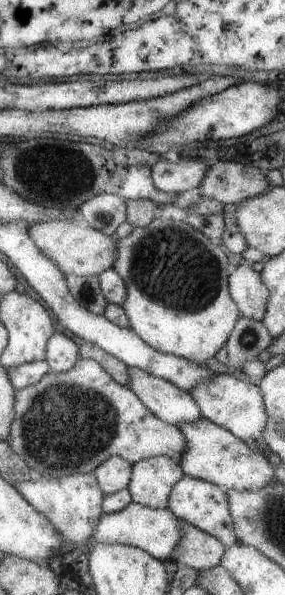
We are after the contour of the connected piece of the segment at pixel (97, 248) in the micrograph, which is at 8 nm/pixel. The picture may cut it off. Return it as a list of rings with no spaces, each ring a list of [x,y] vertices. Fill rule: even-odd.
[[[48,220],[27,228],[29,238],[37,246],[39,254],[49,258],[55,268],[64,275],[97,276],[101,270],[107,270],[113,266],[115,260],[115,240],[111,235],[101,234],[99,230],[93,230],[87,226],[85,220]]]

